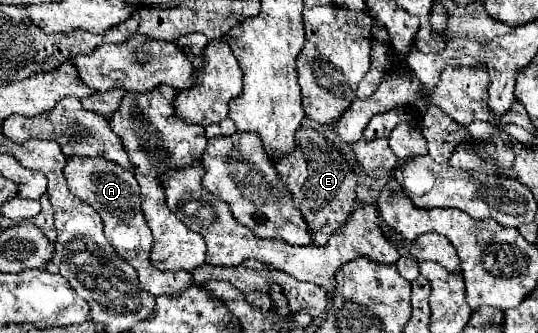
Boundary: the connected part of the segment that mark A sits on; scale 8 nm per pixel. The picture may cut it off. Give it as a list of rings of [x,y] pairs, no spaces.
[[[67,158],[67,166],[63,168],[69,190],[89,206],[97,210],[105,224],[105,236],[113,244],[115,252],[129,262],[137,274],[143,288],[153,294],[177,294],[177,290],[185,290],[189,286],[191,272],[163,272],[151,264],[149,252],[153,248],[153,234],[141,210],[141,190],[131,170],[121,170],[121,166],[113,166],[113,162],[105,162],[105,158]]]

